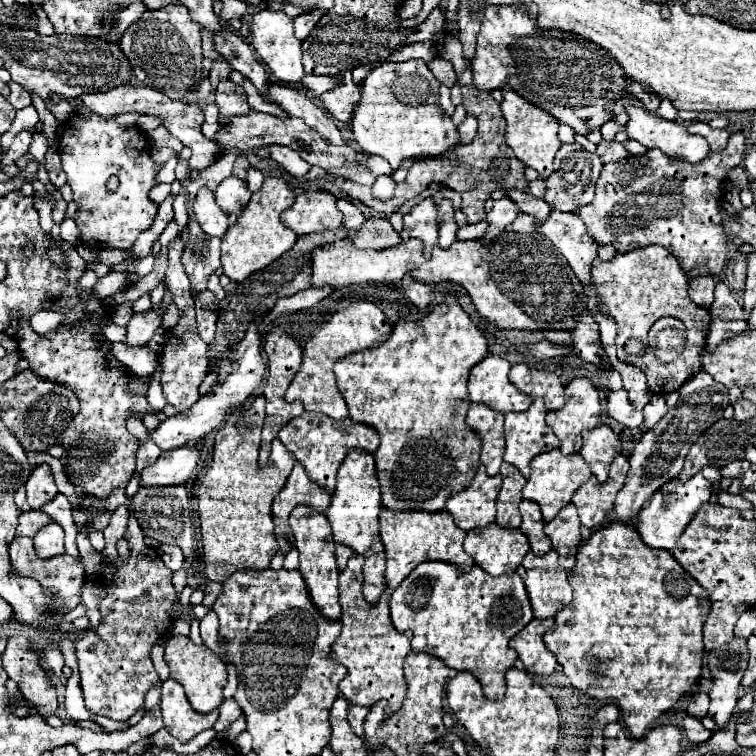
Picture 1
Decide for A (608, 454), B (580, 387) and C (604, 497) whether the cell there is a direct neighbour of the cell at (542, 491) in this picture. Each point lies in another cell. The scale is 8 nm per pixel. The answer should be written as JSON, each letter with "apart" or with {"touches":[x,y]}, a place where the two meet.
{"A":{"touches":[586,462]},"B":{"touches":[567,454]},"C":{"touches":[579,486]}}

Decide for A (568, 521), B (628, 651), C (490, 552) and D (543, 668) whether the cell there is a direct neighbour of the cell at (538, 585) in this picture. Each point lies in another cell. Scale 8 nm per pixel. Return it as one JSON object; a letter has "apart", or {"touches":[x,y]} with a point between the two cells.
{"A":{"touches":[558,560]},"B":{"touches":[572,595]},"C":{"touches":[521,561]},"D":{"touches":[544,618]}}

